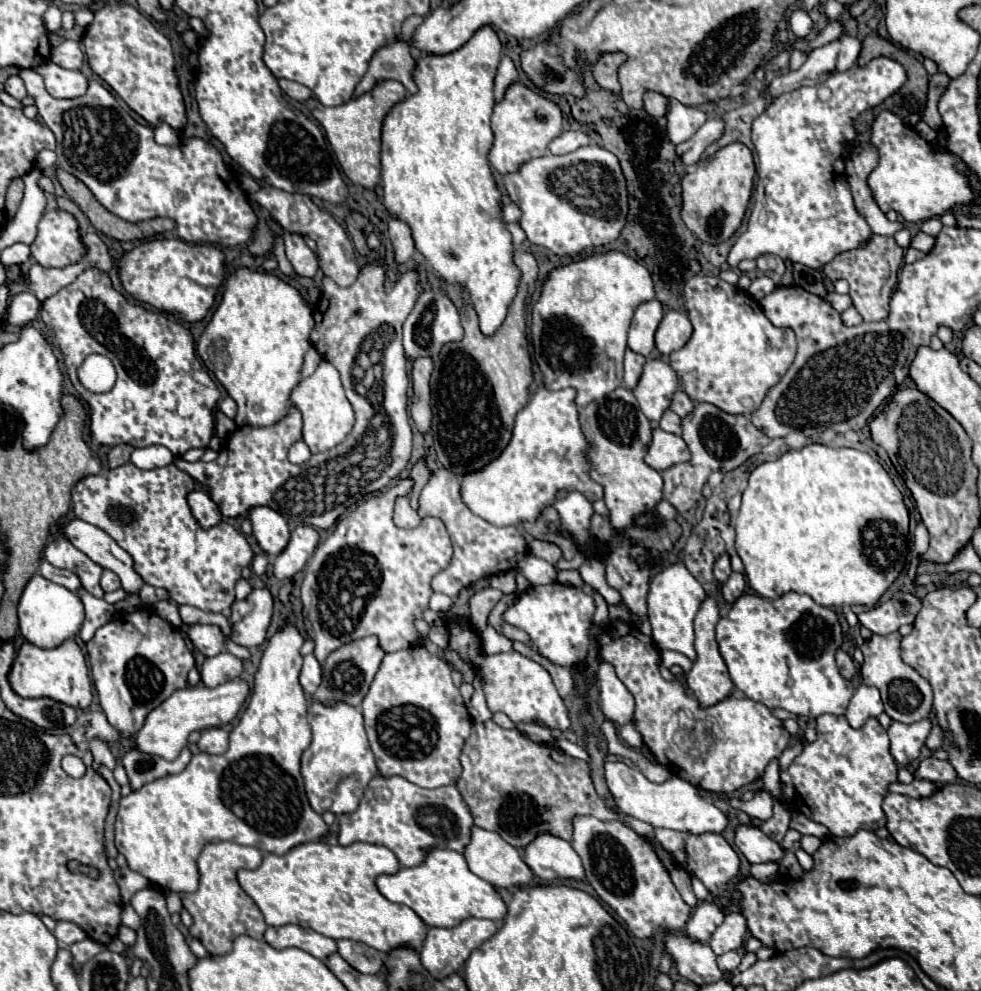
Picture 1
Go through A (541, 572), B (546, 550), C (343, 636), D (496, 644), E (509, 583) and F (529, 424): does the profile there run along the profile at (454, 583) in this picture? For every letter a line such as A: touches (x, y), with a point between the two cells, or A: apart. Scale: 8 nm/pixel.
A: touches (521, 559)
B: touches (527, 546)
C: touches (450, 542)
D: apart
E: touches (502, 572)
F: touches (479, 515)

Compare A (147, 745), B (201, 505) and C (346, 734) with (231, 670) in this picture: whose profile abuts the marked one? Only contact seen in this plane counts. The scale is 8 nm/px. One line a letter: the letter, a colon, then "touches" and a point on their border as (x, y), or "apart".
A: touches (219, 684)
B: apart
C: apart

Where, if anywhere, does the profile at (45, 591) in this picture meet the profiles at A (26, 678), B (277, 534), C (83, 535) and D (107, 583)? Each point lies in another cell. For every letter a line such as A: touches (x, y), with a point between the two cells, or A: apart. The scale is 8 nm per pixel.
A: touches (52, 647)
B: apart
C: apart
D: apart

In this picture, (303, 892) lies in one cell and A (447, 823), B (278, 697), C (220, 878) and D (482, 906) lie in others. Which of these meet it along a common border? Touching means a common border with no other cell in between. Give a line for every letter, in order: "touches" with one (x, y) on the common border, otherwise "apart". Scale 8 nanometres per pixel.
A: touches (375, 843)
B: touches (291, 848)
C: touches (247, 893)
D: touches (394, 901)

